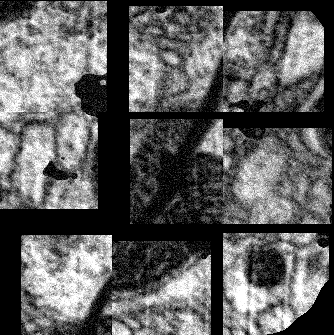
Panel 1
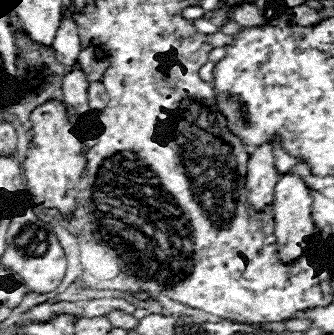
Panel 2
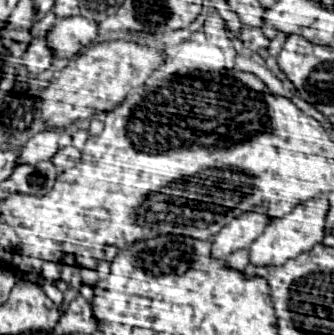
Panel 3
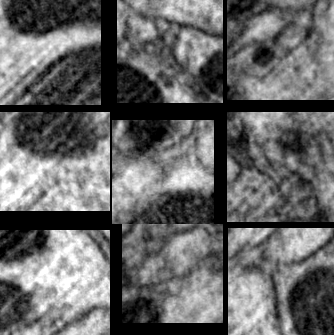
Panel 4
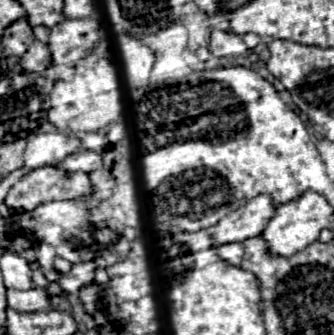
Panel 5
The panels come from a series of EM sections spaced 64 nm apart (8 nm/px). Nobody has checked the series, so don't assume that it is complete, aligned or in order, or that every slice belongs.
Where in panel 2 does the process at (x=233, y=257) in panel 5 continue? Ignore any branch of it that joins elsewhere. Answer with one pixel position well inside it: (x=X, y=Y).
(x=284, y=162)

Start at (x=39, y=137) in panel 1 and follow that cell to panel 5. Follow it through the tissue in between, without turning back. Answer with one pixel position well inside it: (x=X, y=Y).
(x=298, y=223)

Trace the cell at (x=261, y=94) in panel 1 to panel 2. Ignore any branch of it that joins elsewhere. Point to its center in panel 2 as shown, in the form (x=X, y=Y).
(x=67, y=45)

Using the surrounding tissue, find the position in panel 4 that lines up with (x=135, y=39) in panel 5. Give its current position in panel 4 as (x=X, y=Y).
(x=147, y=154)

